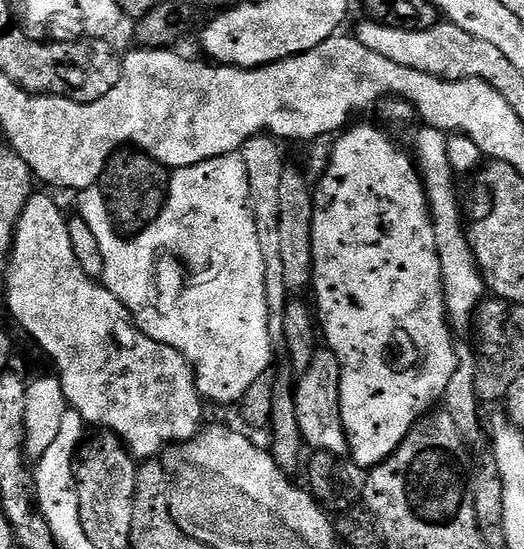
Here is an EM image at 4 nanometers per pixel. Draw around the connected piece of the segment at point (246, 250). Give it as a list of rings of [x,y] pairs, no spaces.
[[[239,155],[219,156],[194,166],[177,168],[168,181],[168,200],[150,228],[131,238],[118,233],[99,187],[79,193],[78,215],[98,237],[104,259],[102,283],[123,302],[141,332],[178,350],[196,369],[196,386],[205,401],[235,405],[269,371],[274,345],[266,306],[266,266],[258,247],[252,210],[248,207],[246,166]]]

